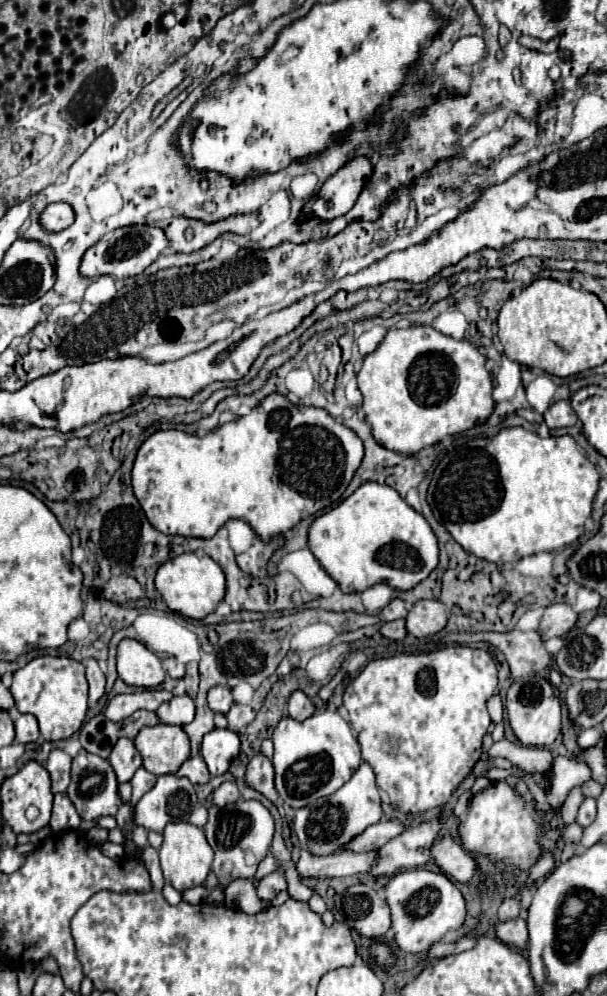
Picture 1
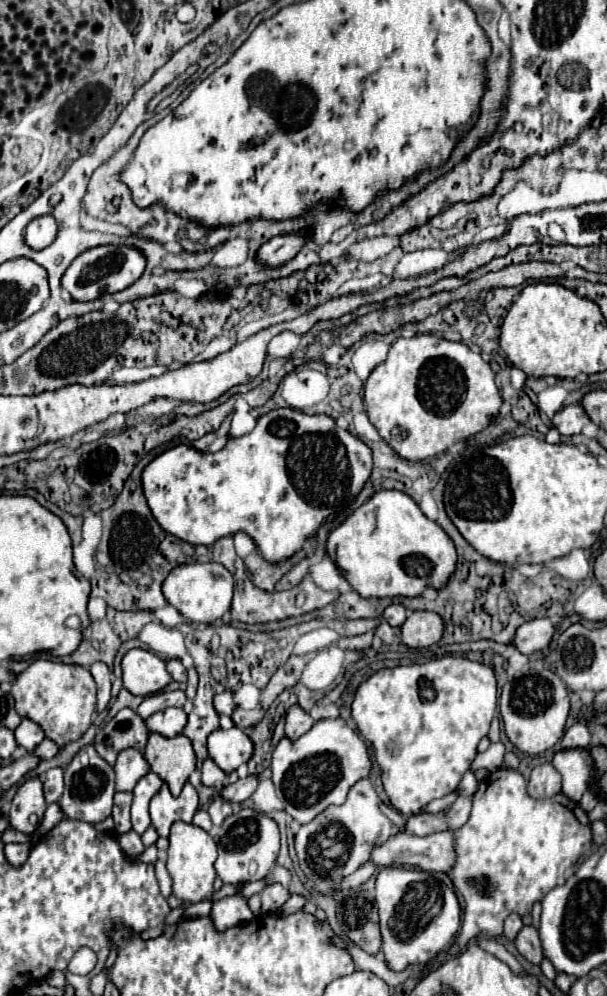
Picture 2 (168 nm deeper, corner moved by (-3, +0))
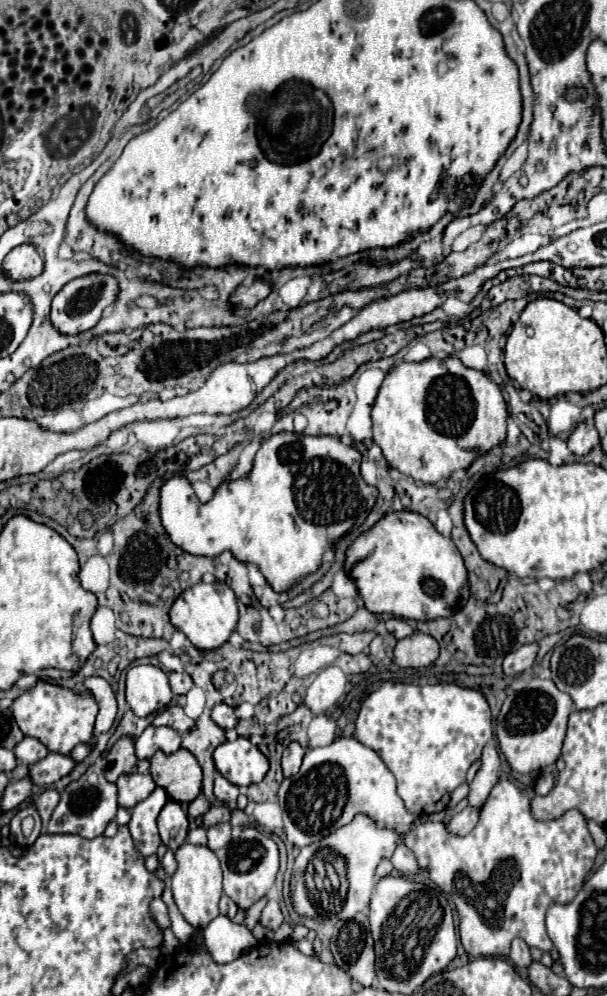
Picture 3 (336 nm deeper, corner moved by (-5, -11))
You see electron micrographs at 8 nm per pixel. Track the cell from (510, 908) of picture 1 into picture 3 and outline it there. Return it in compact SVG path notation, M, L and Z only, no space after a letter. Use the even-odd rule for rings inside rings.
M514 939L512 941L512 949L510 949L510 961L518 967L518 969L526 969L530 963L532 963L532 957L530 957L530 949L528 945L522 941L522 939Z

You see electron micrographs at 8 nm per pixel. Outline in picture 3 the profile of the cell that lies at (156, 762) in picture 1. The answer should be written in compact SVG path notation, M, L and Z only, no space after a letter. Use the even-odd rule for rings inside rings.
M178 749L170 755L156 751L150 763L152 779L168 793L170 799L184 805L196 799L202 787L202 769L188 749Z

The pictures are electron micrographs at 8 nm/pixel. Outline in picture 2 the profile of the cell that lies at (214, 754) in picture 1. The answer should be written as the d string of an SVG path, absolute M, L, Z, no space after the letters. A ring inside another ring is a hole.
M230 728L230 730L214 730L208 736L208 756L226 772L234 772L240 764L246 764L254 752L252 740L240 730L240 728Z

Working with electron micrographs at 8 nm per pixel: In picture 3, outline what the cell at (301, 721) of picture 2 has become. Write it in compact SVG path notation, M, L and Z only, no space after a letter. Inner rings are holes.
M292 741L284 755L282 755L282 769L284 769L284 777L290 777L294 775L298 769L300 769L300 763L302 763L302 757L306 753L306 747L302 747L298 741Z

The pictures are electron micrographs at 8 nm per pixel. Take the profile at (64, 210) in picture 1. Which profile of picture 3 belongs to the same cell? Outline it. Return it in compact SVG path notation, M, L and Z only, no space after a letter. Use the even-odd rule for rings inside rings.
M24 243L16 249L12 249L4 259L4 271L12 279L36 277L42 273L42 269L44 269L44 259L36 251L36 247L32 247L30 243Z

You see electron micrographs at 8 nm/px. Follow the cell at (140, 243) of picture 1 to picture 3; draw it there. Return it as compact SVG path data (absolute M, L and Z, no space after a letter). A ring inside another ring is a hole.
M88 273L80 279L72 279L70 283L66 283L56 297L52 299L52 313L50 319L54 323L54 327L62 333L80 333L86 331L90 327L94 327L106 305L114 303L120 295L120 287L118 287L118 279L114 275L104 275L104 273Z

